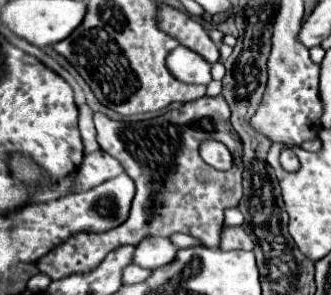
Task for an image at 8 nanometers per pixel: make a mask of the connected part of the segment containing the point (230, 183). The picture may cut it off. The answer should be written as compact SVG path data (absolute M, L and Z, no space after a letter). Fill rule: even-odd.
M223 95L201 97L185 103L181 109L171 109L161 117L137 123L123 123L95 113L97 143L101 149L121 161L125 173L135 181L137 193L131 215L121 225L107 233L79 233L37 261L41 273L51 279L63 279L73 273L87 273L99 267L109 251L121 245L137 245L149 235L171 237L173 233L189 233L201 239L207 247L217 247L223 229L223 211L237 207L241 199L241 167L239 157L243 145L229 123L229 105ZM207 139L221 141L231 151L235 165L229 171L217 171L199 155L199 145Z

